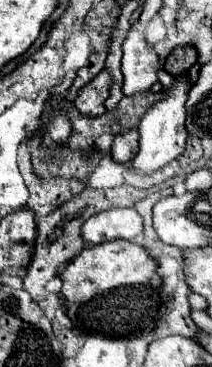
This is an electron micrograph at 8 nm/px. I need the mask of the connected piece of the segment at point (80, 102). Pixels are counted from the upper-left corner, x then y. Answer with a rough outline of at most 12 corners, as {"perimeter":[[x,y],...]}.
{"perimeter":[[103,69],[73,99],[83,115],[105,113],[111,75]]}

